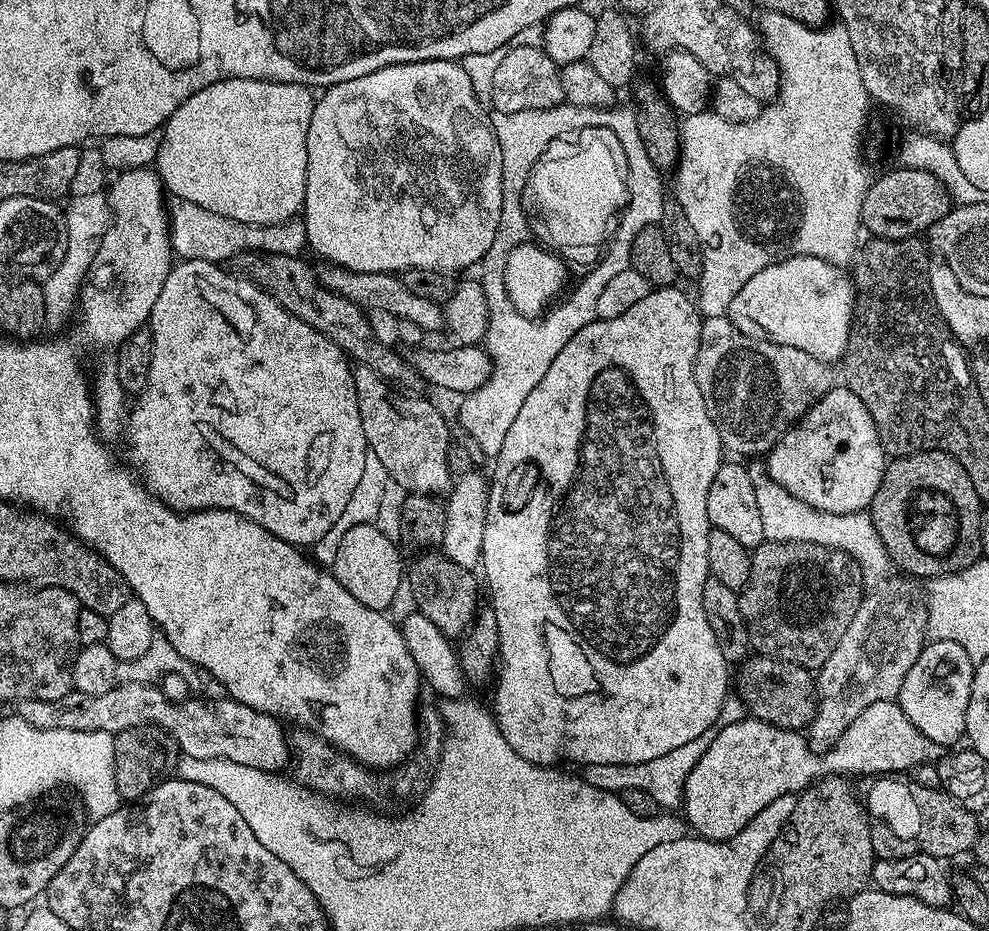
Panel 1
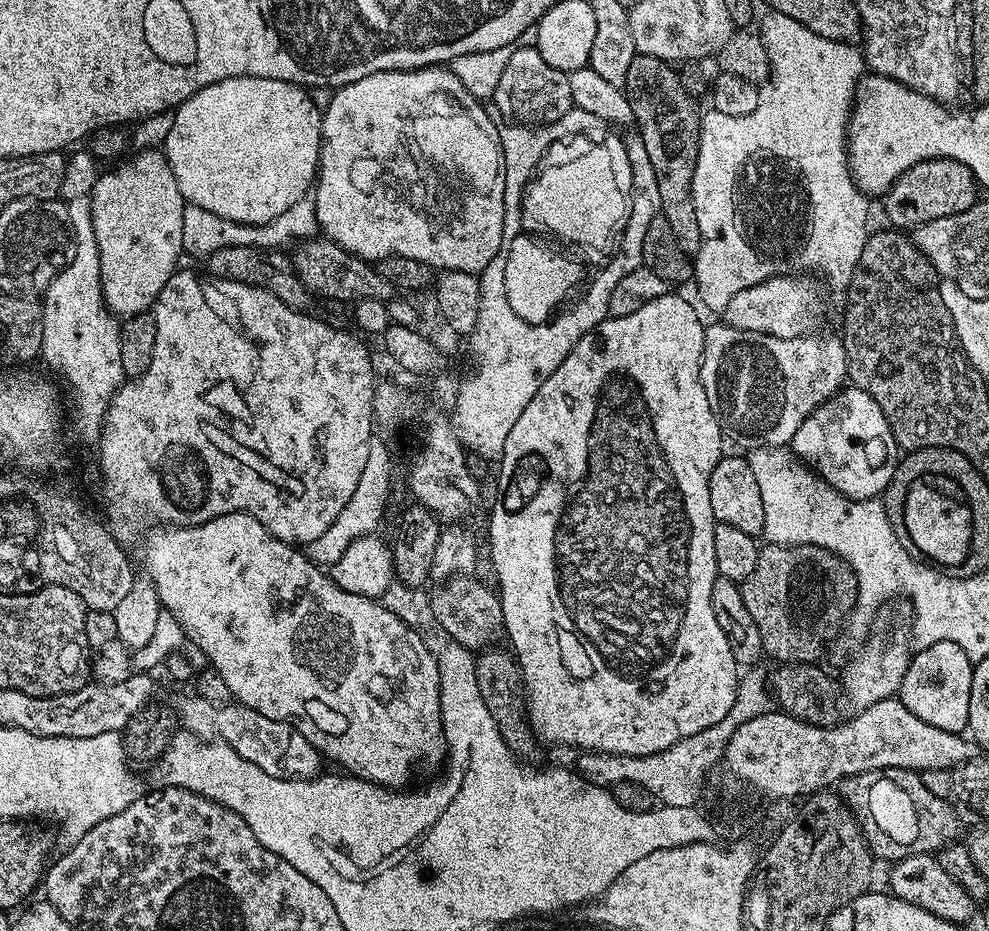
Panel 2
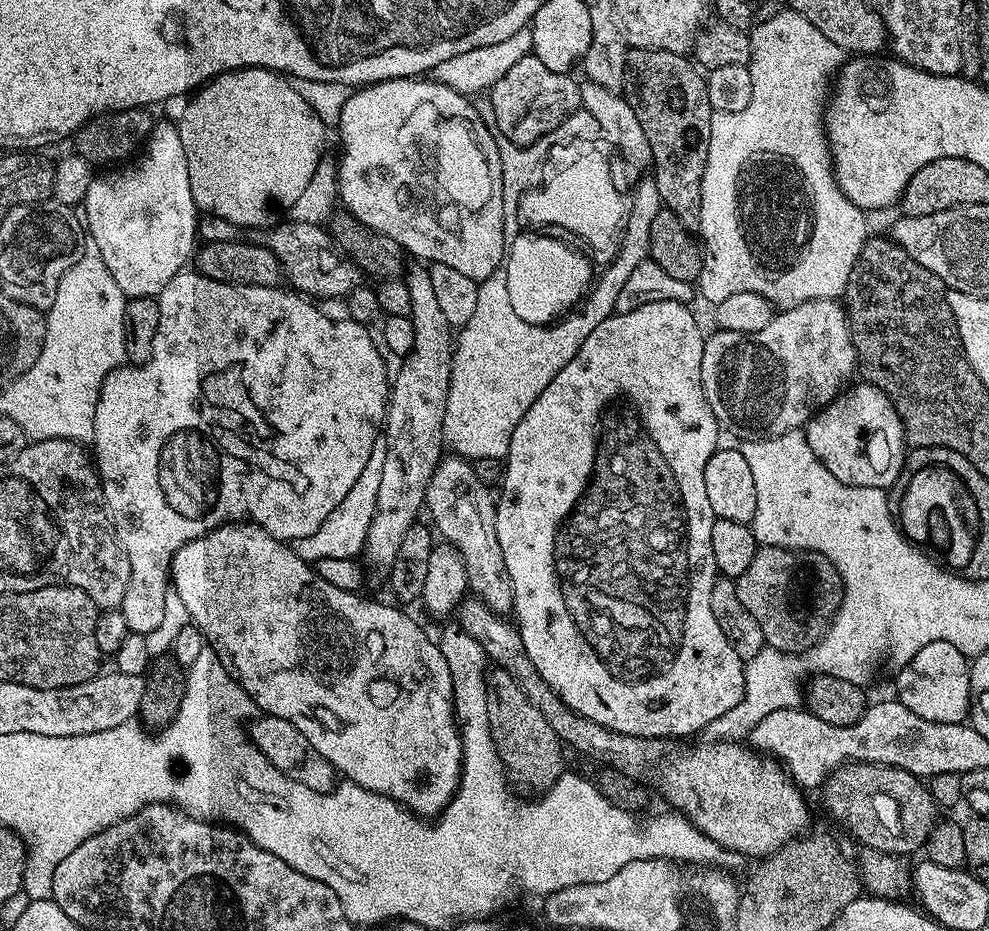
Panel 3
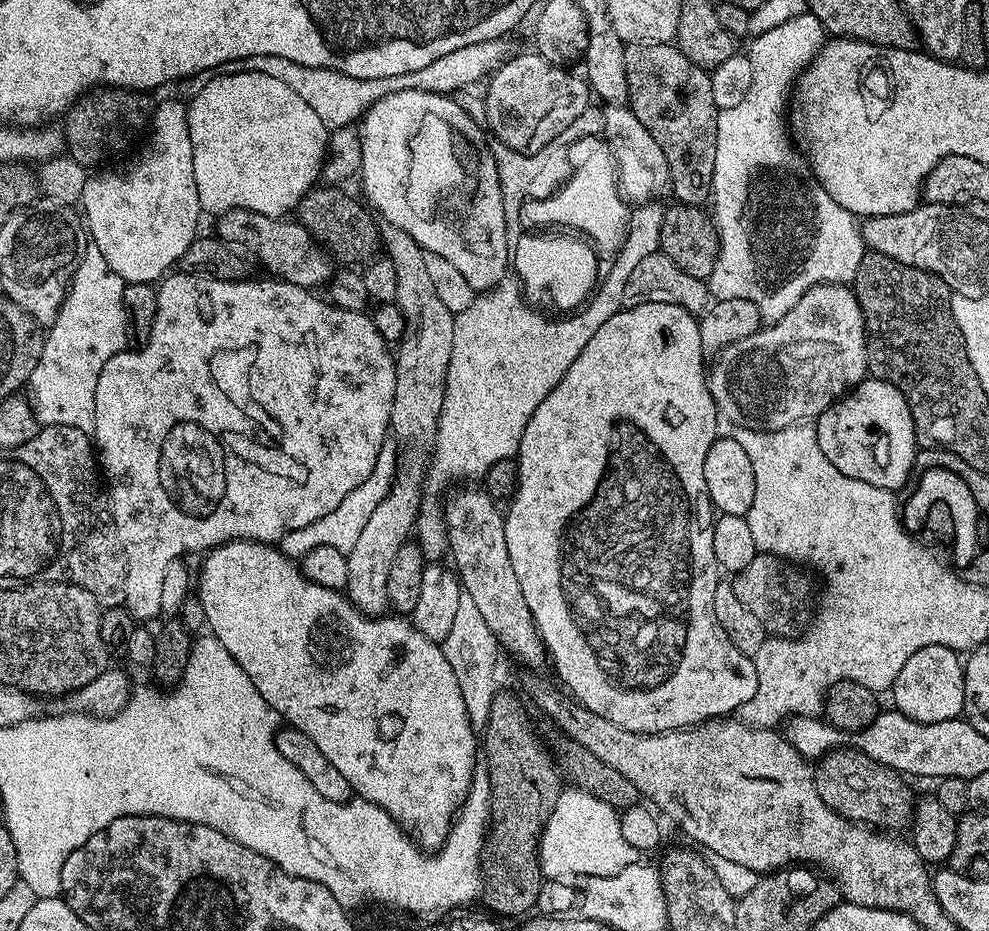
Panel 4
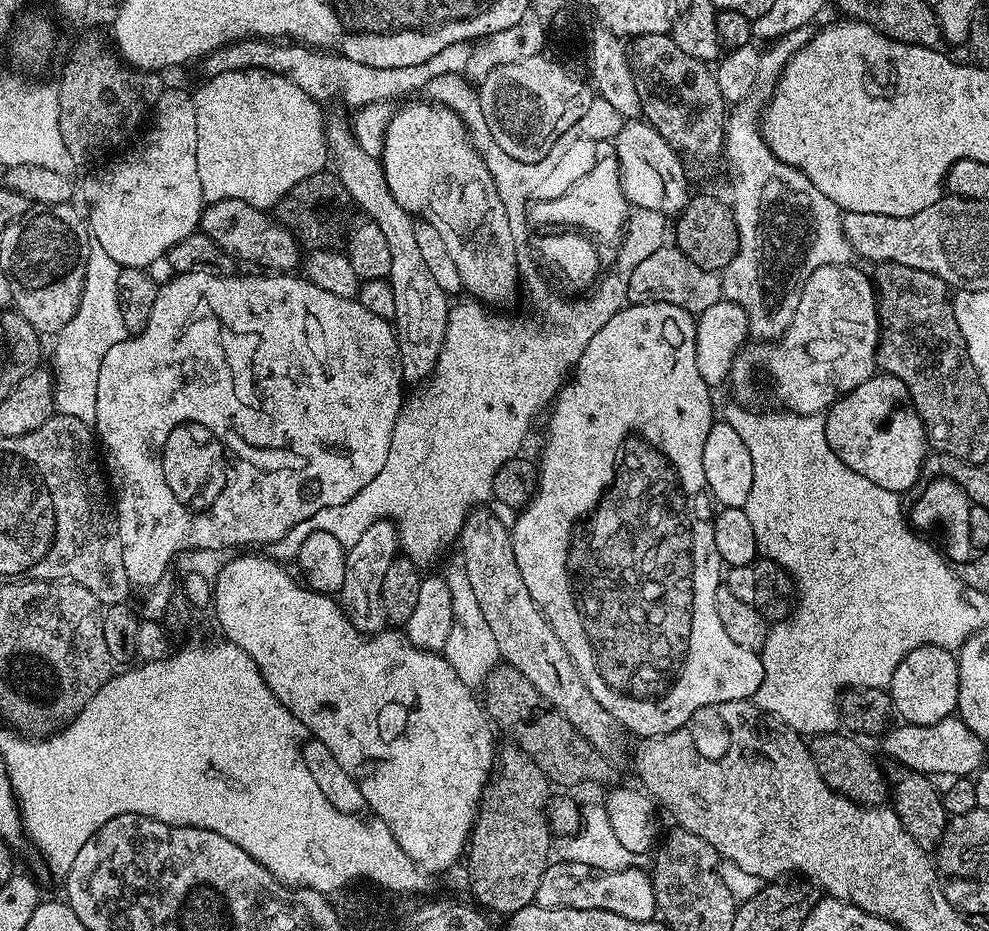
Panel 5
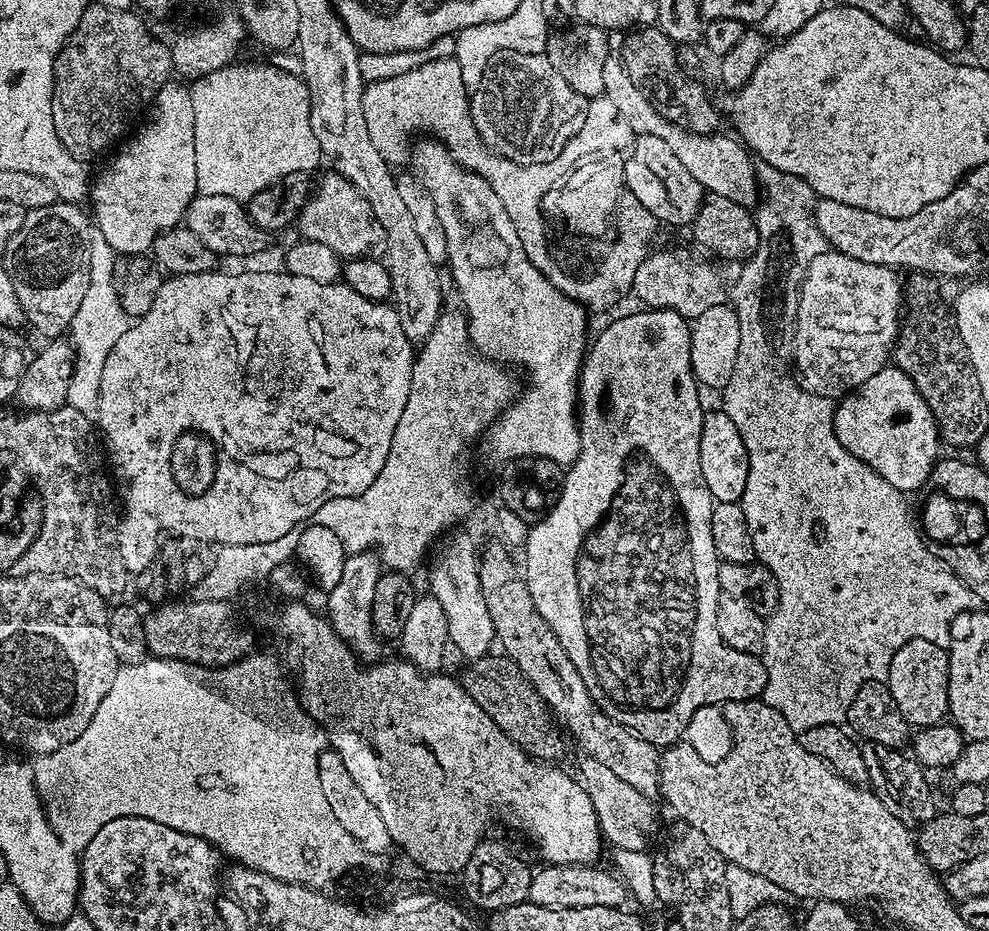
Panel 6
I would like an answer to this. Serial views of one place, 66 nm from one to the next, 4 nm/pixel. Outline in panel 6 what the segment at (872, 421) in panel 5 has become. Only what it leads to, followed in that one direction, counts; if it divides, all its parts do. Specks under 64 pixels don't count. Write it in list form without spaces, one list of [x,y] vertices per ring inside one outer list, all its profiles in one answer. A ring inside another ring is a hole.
[[[895,366],[878,370],[874,378],[866,378],[860,388],[836,404],[834,430],[838,442],[842,442],[854,458],[868,464],[870,470],[905,494],[927,485],[928,476],[941,455],[940,429],[930,406],[926,406],[912,379]]]

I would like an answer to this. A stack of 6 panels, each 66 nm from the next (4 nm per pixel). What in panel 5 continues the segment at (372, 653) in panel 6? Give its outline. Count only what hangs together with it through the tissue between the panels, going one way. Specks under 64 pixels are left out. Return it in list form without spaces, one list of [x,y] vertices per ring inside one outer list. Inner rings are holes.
[[[390,520],[374,522],[344,553],[346,562],[346,578],[342,578],[342,586],[338,593],[340,609],[348,615],[359,632],[371,634],[383,632],[386,628],[384,611],[382,610],[382,577],[390,562],[394,562],[398,555],[399,538],[396,536],[396,525]]]

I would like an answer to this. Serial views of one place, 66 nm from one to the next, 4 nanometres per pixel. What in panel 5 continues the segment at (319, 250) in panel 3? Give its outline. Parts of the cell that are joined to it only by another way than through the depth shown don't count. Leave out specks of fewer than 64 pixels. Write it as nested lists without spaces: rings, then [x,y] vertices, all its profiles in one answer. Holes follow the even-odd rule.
[[[226,198],[225,200],[211,201],[200,214],[199,231],[204,232],[224,252],[229,252],[237,261],[249,260],[252,264],[261,264],[261,269],[271,270],[276,274],[288,274],[292,268],[301,263],[302,251],[296,243],[297,237],[289,228],[284,228],[265,209],[250,206],[250,202],[242,202],[238,198]]]

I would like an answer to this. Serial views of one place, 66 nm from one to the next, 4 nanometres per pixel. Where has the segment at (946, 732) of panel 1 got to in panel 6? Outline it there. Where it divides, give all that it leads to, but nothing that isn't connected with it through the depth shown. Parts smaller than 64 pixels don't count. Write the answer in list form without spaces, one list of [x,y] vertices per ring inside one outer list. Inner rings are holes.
[[[914,638],[906,642],[898,654],[894,654],[886,681],[894,702],[898,702],[898,710],[902,710],[909,725],[916,730],[945,723],[949,682],[950,666],[946,649],[934,642],[926,642],[926,638]]]

